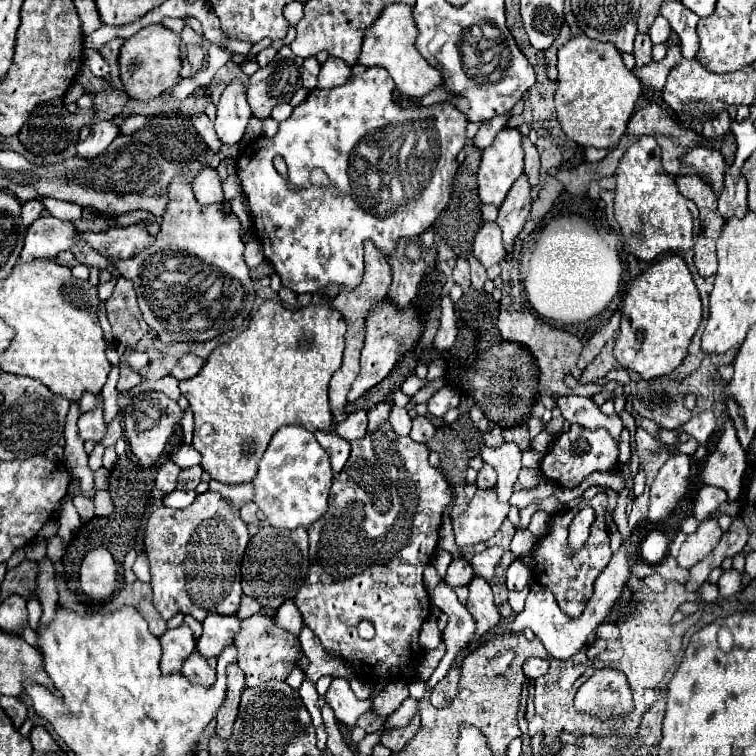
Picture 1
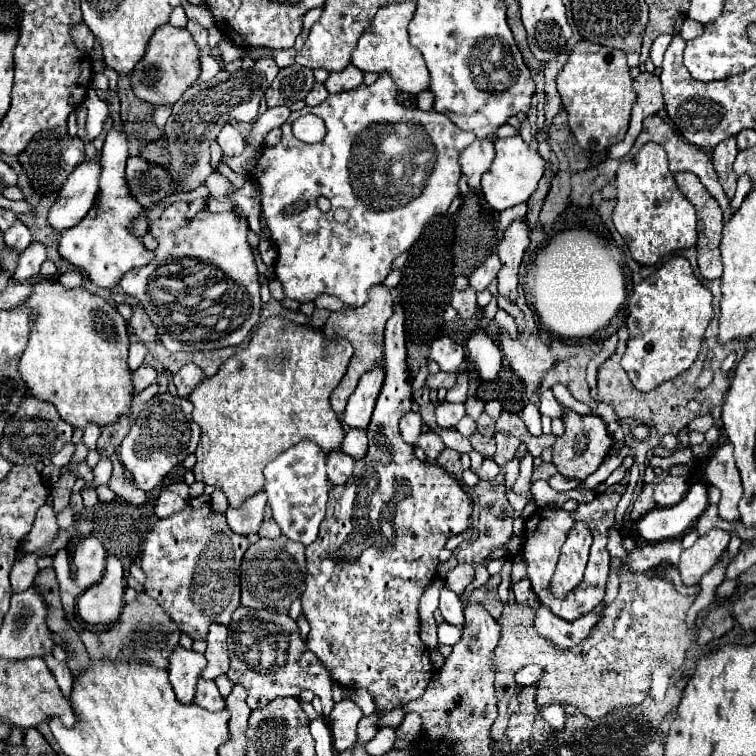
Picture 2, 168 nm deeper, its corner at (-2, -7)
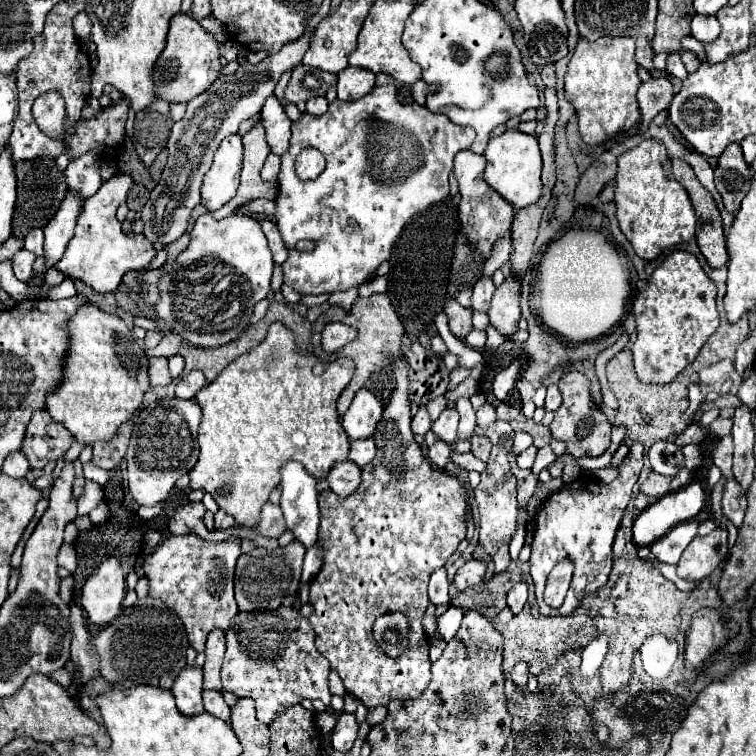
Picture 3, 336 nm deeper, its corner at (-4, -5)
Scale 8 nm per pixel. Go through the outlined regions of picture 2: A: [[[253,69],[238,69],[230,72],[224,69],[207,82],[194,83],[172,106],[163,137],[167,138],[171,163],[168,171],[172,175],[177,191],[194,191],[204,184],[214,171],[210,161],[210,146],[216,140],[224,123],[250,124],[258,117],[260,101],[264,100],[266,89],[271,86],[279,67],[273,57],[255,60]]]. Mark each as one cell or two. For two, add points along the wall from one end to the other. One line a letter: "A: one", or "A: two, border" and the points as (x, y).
A: one

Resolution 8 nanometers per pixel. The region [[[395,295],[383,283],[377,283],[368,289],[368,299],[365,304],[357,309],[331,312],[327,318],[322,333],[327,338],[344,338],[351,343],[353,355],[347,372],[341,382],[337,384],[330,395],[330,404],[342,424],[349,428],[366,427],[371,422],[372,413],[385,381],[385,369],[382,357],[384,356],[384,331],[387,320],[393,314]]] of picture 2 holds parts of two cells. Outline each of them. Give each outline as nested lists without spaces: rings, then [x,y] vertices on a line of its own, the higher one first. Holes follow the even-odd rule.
[[[377,283],[368,289],[368,299],[365,304],[357,309],[347,311],[341,309],[341,311],[331,312],[331,315],[327,318],[327,322],[325,322],[325,326],[322,327],[322,333],[327,338],[347,339],[354,350],[351,361],[347,366],[347,372],[330,395],[331,408],[335,411],[339,420],[342,420],[347,400],[351,396],[351,393],[355,391],[360,377],[367,371],[370,371],[376,365],[376,362],[380,362],[384,356],[384,331],[387,320],[393,314],[395,301],[393,291],[388,289],[383,283]]]
[[[383,361],[376,362],[376,365],[360,377],[358,385],[349,396],[346,408],[342,417],[342,424],[349,428],[366,427],[371,422],[372,413],[385,381],[385,369]]]

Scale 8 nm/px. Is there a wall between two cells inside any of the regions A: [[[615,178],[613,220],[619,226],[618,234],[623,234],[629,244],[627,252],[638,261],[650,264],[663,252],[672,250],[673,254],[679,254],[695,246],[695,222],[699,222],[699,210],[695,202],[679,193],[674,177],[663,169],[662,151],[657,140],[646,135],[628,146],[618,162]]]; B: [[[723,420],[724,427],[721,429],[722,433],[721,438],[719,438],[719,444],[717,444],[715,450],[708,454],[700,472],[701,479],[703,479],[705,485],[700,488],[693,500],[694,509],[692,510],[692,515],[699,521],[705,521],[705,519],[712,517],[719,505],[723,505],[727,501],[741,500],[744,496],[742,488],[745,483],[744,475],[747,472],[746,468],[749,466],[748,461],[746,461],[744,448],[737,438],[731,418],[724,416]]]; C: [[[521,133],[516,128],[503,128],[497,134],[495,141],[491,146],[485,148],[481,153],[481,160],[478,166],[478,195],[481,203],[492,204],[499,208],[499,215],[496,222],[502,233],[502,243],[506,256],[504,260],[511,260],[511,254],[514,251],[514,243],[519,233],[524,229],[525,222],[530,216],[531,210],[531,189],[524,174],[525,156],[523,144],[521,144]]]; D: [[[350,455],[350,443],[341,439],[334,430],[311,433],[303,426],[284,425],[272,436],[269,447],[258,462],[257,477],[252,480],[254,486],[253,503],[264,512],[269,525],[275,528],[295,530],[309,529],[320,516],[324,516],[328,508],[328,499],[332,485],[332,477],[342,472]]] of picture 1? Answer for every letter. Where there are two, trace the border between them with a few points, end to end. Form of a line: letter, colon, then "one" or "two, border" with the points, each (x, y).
A: one
B: two, border (705, 485), (709, 484), (719, 487), (725, 493), (728, 500)
C: two, border (524, 174), (510, 187), (499, 207)
D: two, border (314, 433), (316, 441), (328, 456), (333, 475)

